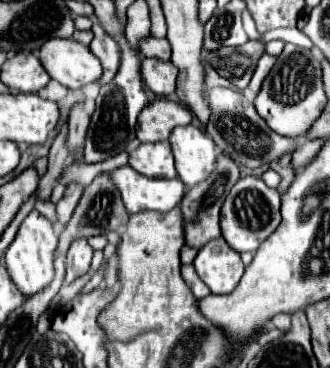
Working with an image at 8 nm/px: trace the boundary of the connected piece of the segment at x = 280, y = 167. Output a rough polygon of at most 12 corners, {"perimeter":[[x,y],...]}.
{"perimeter":[[291,154],[271,162],[271,168],[283,178],[283,190],[291,186],[295,170]]}

